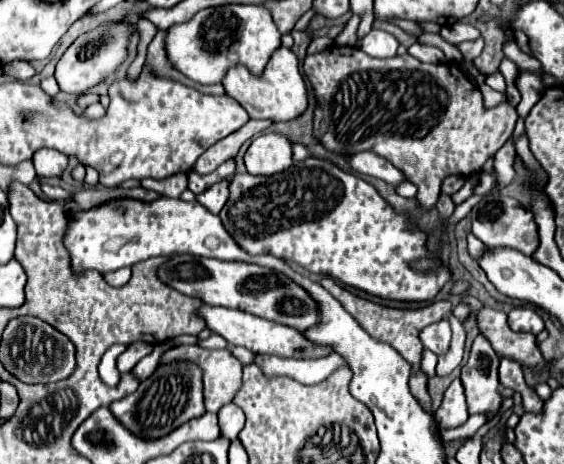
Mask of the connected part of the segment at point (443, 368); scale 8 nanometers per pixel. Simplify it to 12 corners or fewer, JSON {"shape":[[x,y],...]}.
{"shape":[[451,315],[453,339],[439,355],[437,375],[453,373],[465,353],[465,327]]}

